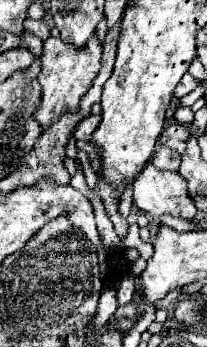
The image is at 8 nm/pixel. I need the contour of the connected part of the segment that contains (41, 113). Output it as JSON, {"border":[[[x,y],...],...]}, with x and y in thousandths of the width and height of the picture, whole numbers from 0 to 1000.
{"border":[[[459,104],[420,138],[362,138],[353,127],[324,127],[285,110],[237,110],[208,121],[208,156],[198,156],[198,207],[179,219],[198,242],[198,294],[169,317],[169,346],[198,357],[208,375],[227,375],[266,346],[285,346],[314,323],[362,329],[382,323],[382,294],[440,254],[459,219],[488,202],[488,121]]]}

